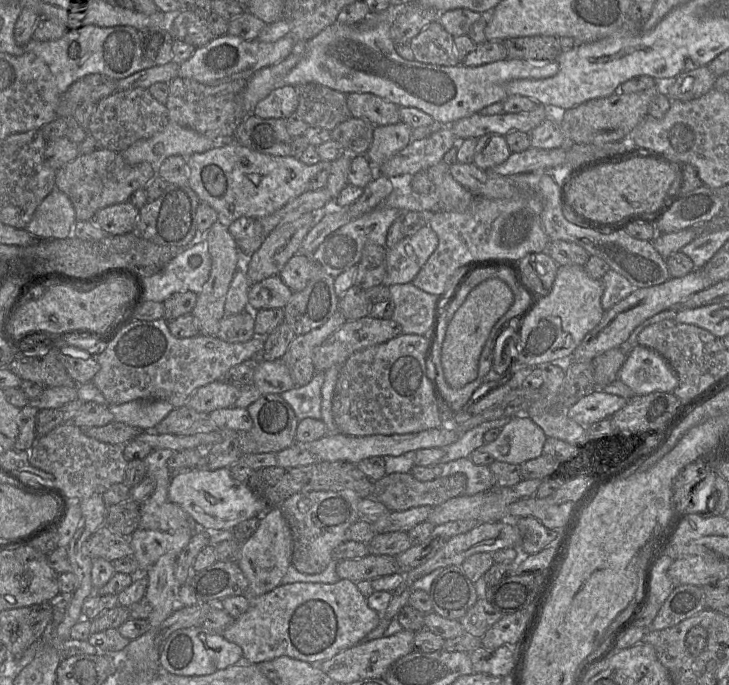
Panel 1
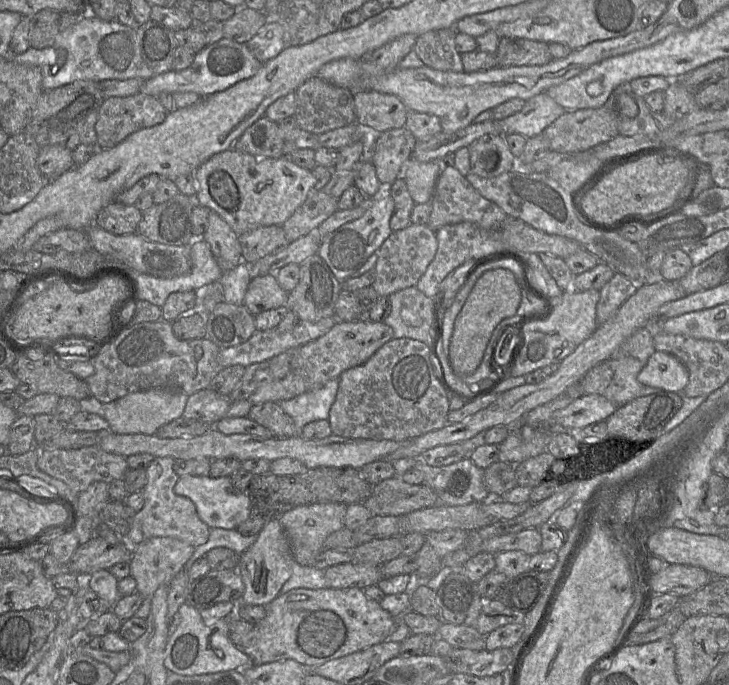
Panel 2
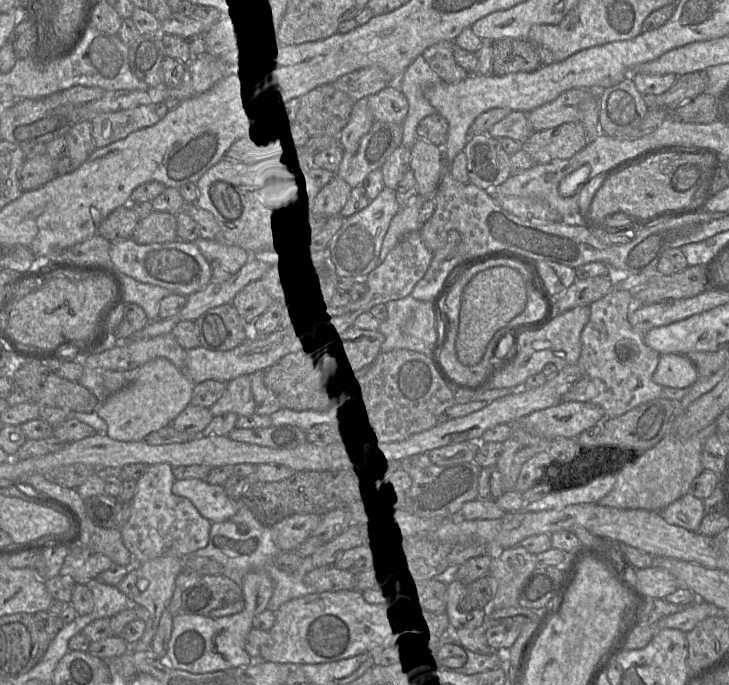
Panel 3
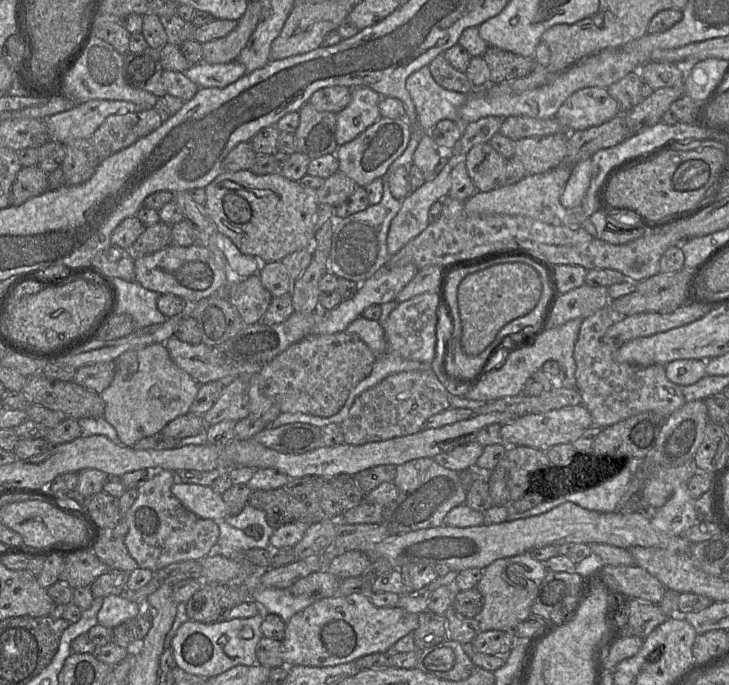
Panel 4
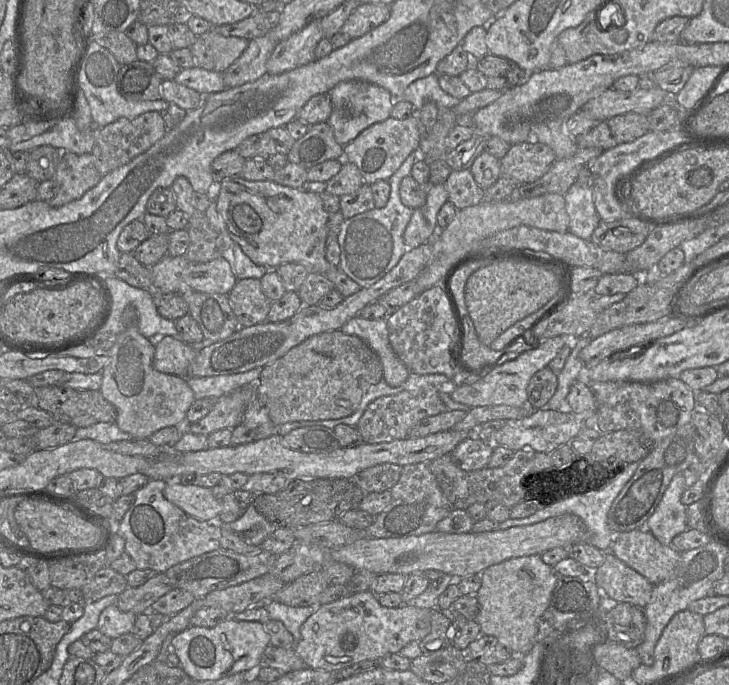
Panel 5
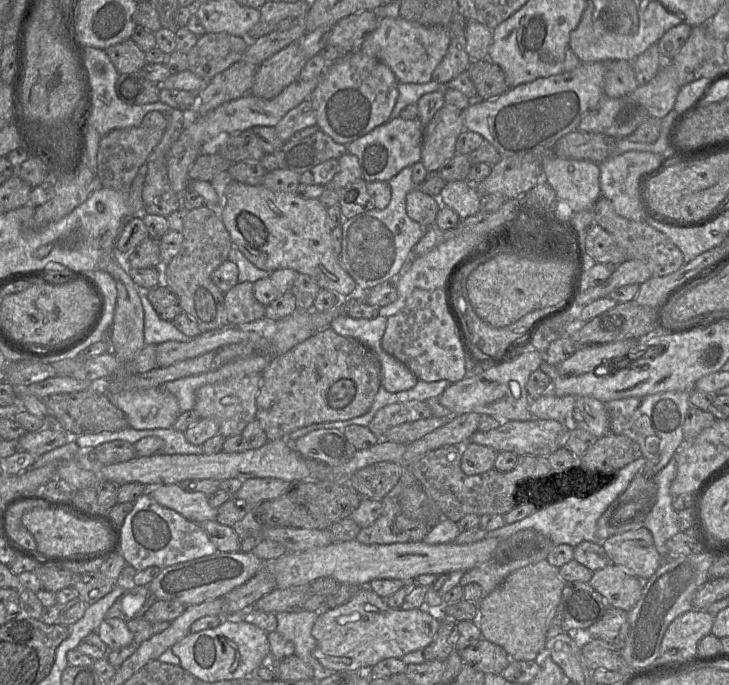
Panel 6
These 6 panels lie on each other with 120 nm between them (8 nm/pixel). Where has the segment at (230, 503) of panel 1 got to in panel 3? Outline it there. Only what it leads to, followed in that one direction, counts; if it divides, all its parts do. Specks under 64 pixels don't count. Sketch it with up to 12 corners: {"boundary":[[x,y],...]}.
{"boundary":[[176,480],[172,492],[211,523],[230,520],[240,501],[223,485]]}

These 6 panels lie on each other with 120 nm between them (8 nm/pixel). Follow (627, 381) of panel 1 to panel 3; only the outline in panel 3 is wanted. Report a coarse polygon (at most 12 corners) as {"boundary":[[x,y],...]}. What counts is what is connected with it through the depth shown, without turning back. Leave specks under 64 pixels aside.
{"boundary":[[660,354],[652,379],[687,389],[698,373],[686,355]]}

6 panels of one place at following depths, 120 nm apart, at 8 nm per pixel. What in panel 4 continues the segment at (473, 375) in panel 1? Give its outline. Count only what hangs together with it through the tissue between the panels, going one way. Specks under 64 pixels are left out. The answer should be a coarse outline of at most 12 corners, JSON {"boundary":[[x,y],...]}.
{"boundary":[[519,262],[468,275],[458,289],[461,346],[482,353],[542,294]]}

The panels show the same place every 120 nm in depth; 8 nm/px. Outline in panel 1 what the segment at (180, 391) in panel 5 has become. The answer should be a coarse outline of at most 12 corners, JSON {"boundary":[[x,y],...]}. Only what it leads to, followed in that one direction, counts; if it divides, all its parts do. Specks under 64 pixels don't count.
{"boundary":[[162,400],[108,404],[113,421],[154,431],[174,407]]}

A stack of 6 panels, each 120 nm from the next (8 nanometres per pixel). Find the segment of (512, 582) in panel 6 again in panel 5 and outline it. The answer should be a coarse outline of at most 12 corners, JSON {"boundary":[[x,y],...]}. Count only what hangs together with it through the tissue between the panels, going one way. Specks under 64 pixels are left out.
{"boundary":[[540,555],[481,573],[476,622],[512,656],[535,645],[557,575]]}

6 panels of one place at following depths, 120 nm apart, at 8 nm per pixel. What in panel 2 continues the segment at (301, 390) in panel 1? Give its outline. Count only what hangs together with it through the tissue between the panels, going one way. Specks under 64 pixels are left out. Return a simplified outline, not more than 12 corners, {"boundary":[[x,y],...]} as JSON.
{"boundary":[[334,378],[317,390],[279,401],[298,434],[329,419],[338,387]]}

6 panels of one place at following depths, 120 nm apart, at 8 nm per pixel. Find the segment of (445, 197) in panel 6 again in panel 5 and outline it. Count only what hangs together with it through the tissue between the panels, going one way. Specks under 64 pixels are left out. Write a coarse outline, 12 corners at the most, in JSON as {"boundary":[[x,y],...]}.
{"boundary":[[470,169],[453,170],[444,183],[458,209],[481,203],[485,190]]}

